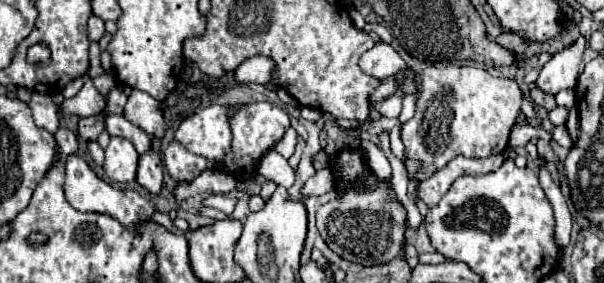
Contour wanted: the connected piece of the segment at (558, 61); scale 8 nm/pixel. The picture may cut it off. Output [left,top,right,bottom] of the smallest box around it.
[536,37,586,95]

